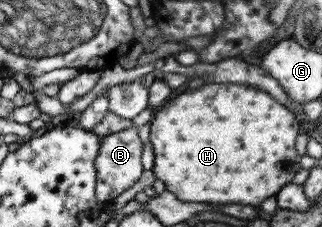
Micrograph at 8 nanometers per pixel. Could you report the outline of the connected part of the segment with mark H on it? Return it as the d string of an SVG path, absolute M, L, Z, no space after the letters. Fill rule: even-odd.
M234 83L202 85L166 101L166 105L152 116L149 142L154 149L154 161L151 170L154 178L164 183L166 191L176 195L180 201L238 203L254 207L266 197L274 196L301 170L294 149L294 140L301 126L297 114L262 91Z

